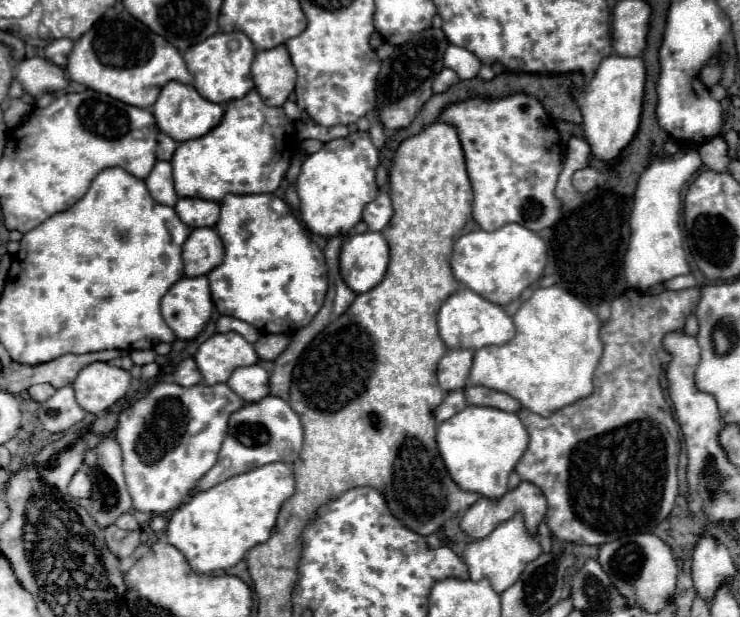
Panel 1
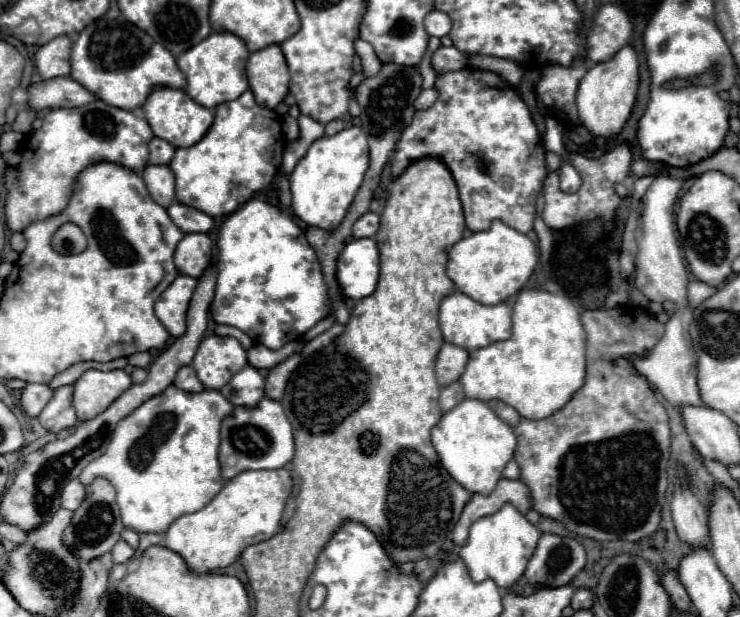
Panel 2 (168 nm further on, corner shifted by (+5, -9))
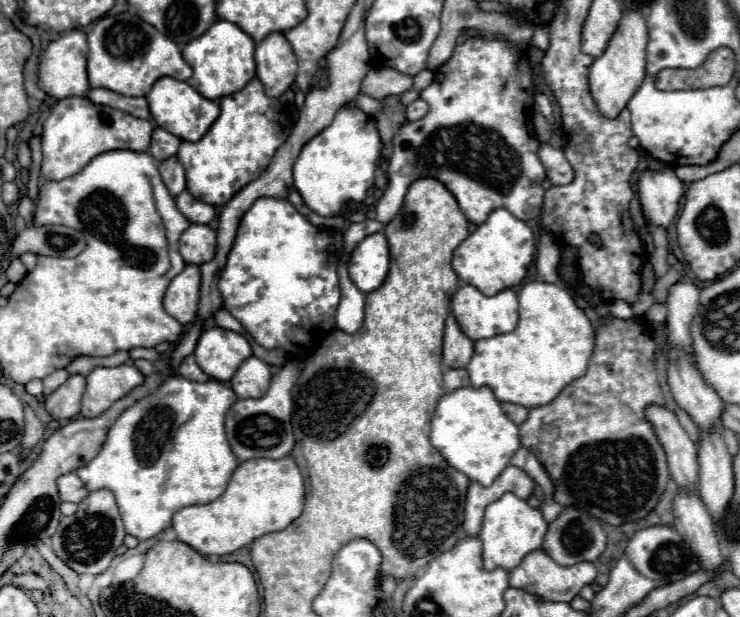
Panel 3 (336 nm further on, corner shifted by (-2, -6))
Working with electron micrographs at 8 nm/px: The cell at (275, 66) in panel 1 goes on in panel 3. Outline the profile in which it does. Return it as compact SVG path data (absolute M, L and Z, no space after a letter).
M271 33L257 45L255 63L267 95L279 97L295 83L297 59L283 33Z

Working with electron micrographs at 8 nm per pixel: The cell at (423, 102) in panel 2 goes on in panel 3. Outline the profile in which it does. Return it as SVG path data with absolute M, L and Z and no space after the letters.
M417 99L407 105L407 121L417 121L423 115L427 115L427 103L423 103L423 99Z

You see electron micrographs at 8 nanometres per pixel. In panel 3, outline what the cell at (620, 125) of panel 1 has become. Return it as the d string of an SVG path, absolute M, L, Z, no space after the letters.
M629 11L623 15L617 31L613 33L605 53L597 57L589 69L589 89L595 99L595 105L601 115L615 119L625 107L627 99L635 95L639 89L639 83L645 79L645 47L647 47L647 25L645 19L639 15L639 11Z

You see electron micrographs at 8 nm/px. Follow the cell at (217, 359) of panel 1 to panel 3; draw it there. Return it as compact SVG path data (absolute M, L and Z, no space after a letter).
M213 327L203 331L195 347L199 367L217 381L229 381L245 359L251 357L251 343L247 337Z

